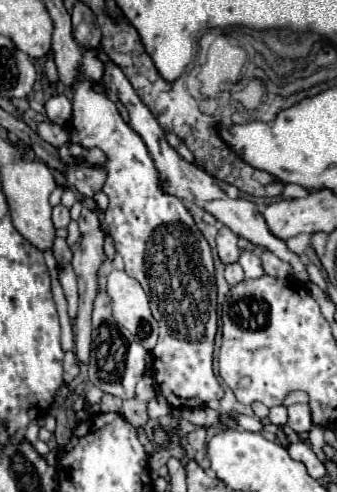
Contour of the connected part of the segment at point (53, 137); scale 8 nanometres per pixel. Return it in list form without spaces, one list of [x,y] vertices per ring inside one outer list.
[[[51,121],[41,123],[37,133],[39,133],[39,137],[41,137],[43,141],[51,143],[53,147],[61,147],[61,145],[65,145],[65,143],[69,141],[67,129],[65,129],[65,127],[61,127],[61,125],[55,125],[55,123],[51,123]]]

